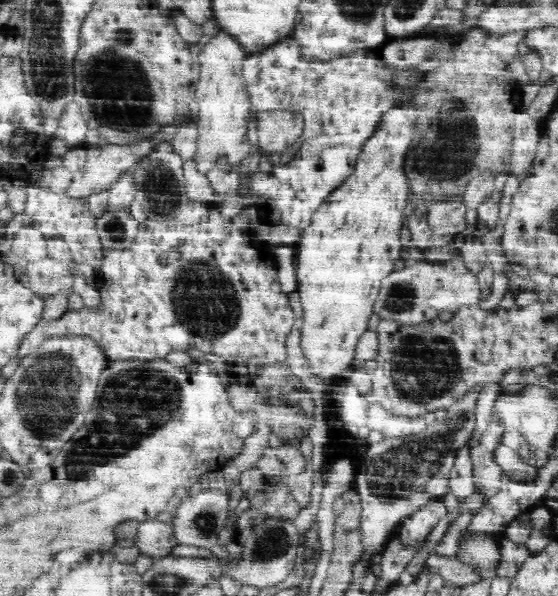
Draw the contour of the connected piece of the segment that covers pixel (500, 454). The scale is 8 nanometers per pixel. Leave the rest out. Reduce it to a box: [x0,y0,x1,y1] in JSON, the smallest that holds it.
[492,443,536,481]

